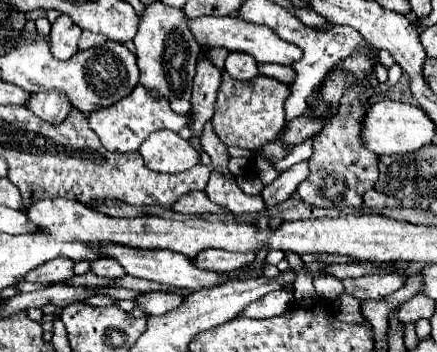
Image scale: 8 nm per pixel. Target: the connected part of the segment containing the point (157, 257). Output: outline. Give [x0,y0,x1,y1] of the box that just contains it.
[100,245,228,291]

